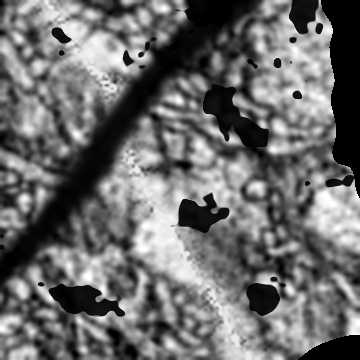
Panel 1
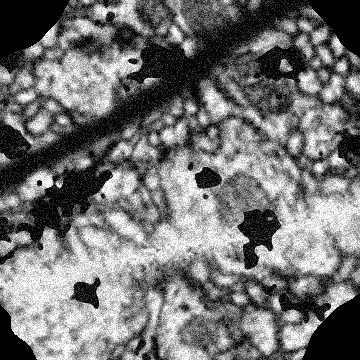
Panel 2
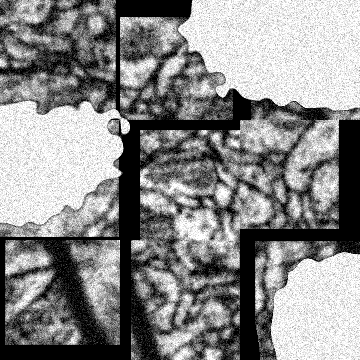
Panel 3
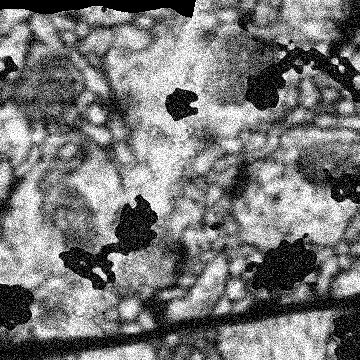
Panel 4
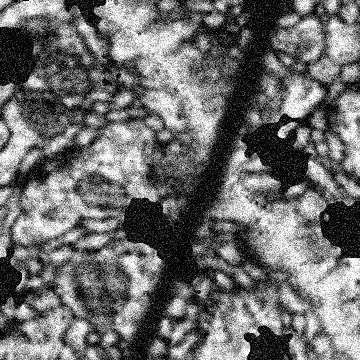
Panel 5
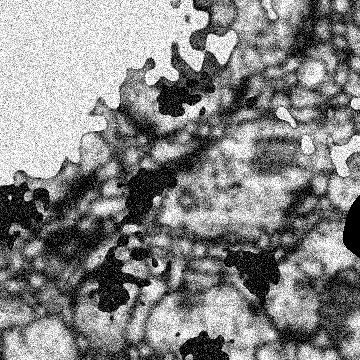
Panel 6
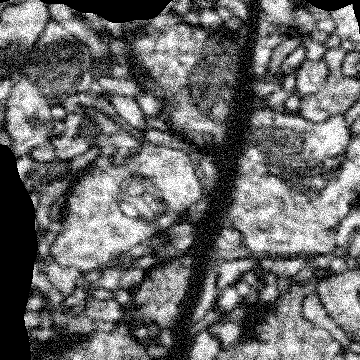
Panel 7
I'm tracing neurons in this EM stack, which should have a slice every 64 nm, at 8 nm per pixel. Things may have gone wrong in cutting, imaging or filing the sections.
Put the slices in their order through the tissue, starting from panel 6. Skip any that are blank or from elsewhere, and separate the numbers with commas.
6, 4, 7, 2, 5, 1, 3

